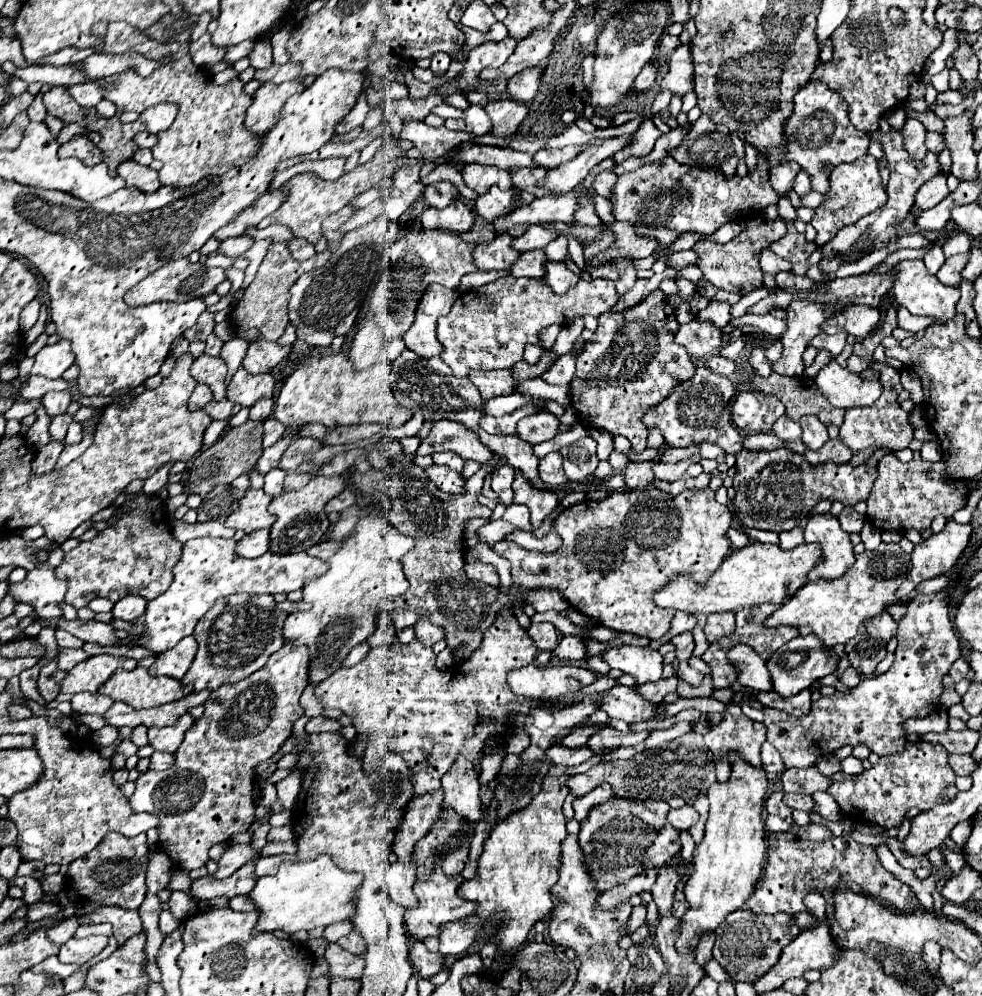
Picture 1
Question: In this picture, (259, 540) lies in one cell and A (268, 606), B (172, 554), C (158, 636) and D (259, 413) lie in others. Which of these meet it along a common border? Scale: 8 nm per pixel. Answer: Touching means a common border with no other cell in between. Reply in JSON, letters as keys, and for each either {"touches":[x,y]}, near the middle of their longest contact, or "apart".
{"A":"apart","B":"apart","C":{"touches":[247,557]},"D":"apart"}

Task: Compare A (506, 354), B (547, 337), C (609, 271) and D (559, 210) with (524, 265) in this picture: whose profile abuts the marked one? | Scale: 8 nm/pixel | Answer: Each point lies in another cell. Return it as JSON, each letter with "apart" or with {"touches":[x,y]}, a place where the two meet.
{"A":{"touches":[525,276]},"B":"apart","C":"apart","D":"apart"}

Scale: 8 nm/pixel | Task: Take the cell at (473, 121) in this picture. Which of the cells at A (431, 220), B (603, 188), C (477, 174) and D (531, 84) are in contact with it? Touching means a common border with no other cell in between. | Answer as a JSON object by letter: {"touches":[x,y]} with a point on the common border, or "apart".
{"A":"apart","B":"apart","C":"apart","D":"apart"}

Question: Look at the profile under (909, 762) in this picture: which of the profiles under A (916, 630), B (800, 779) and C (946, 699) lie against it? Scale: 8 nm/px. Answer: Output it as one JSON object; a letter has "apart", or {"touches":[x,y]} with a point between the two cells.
{"A":{"touches":[894,753]},"B":{"touches":[830,783]},"C":"apart"}

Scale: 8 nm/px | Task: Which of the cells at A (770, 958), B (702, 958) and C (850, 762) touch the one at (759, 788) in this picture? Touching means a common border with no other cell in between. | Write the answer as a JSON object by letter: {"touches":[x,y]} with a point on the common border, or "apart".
{"A":{"touches":[727,917]},"B":{"touches":[704,934]},"C":"apart"}

